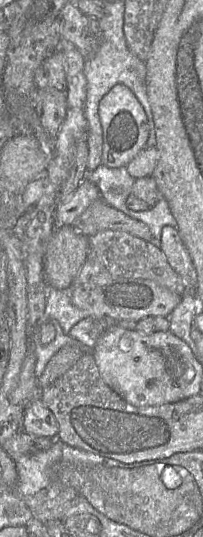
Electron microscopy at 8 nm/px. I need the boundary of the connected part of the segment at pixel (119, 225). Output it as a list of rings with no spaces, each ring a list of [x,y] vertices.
[[[100,197],[74,220],[72,227],[87,237],[102,230],[126,232],[145,241],[152,237],[146,224],[109,206]]]

